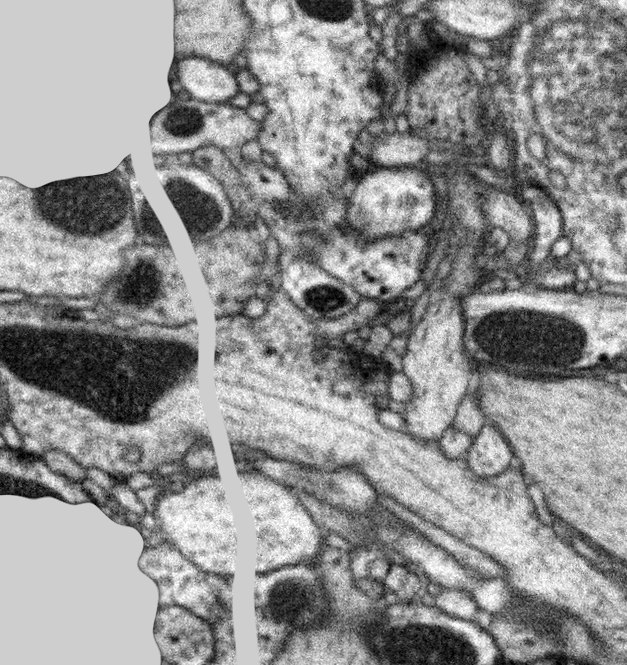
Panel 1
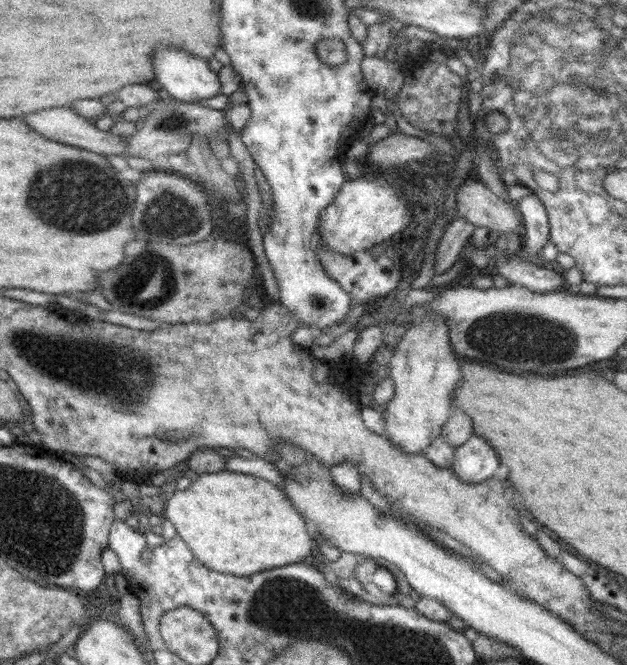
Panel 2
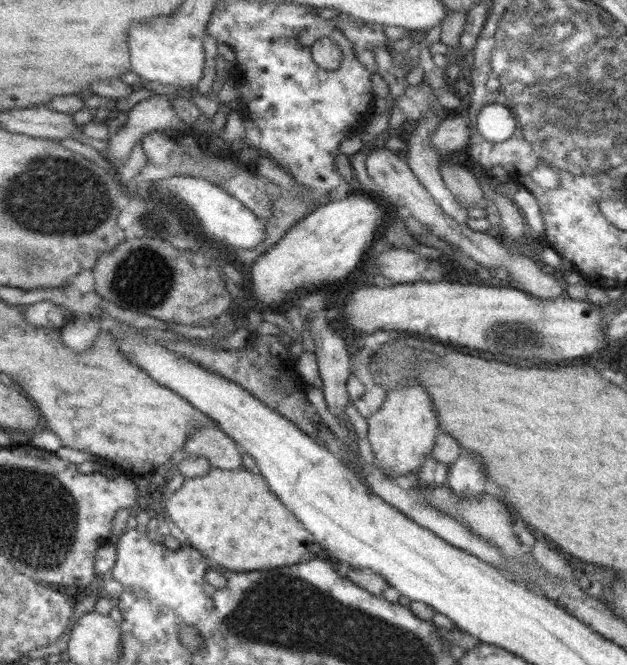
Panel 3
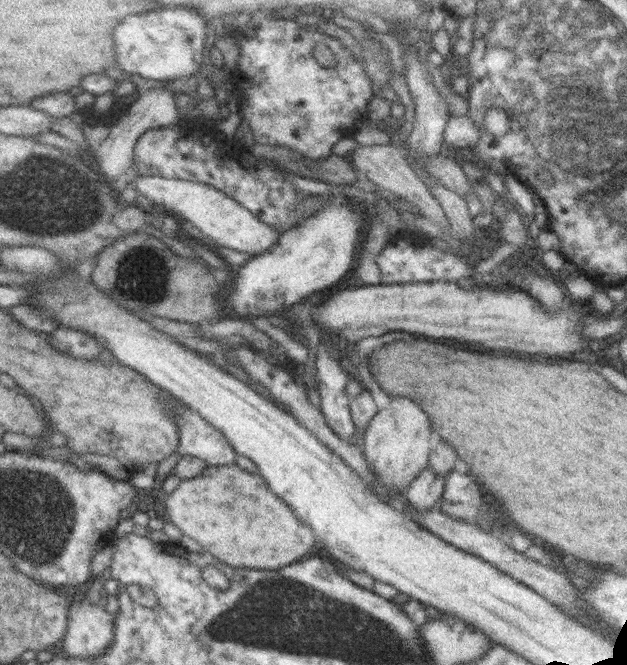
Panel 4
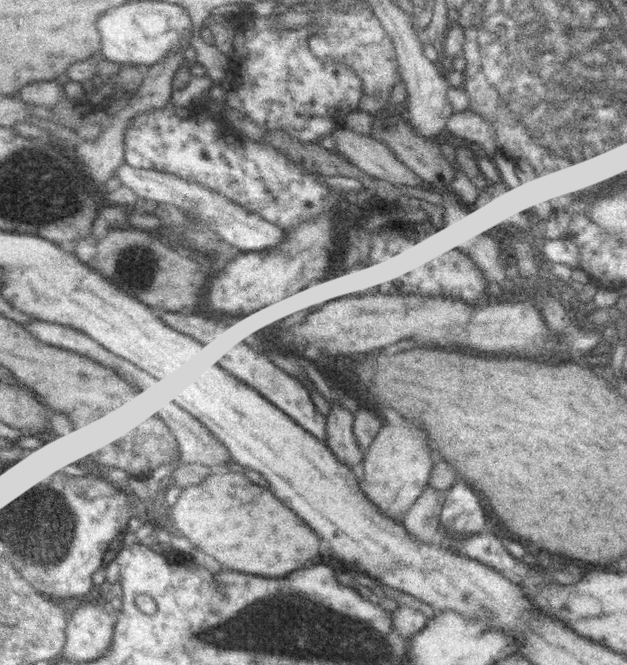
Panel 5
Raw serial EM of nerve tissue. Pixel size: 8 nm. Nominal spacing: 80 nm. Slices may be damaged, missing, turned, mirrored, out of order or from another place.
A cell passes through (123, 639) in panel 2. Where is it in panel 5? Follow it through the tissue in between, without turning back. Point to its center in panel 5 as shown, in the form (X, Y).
(88, 632)

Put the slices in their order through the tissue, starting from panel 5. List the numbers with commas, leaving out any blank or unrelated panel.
5, 4, 3, 2, 1

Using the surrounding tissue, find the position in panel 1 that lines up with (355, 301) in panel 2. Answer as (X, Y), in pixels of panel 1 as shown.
(366, 298)

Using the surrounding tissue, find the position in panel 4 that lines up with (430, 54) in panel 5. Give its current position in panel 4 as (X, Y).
(434, 61)

